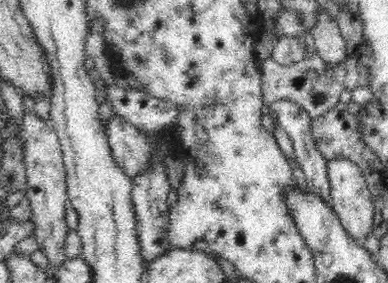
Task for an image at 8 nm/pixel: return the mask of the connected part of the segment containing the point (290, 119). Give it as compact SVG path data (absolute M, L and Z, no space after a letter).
M277 100L270 106L270 110L277 113L276 123L289 135L296 161L299 163L308 189L327 204L331 203L330 181L327 169L327 158L318 150L311 135L313 119L294 101Z

